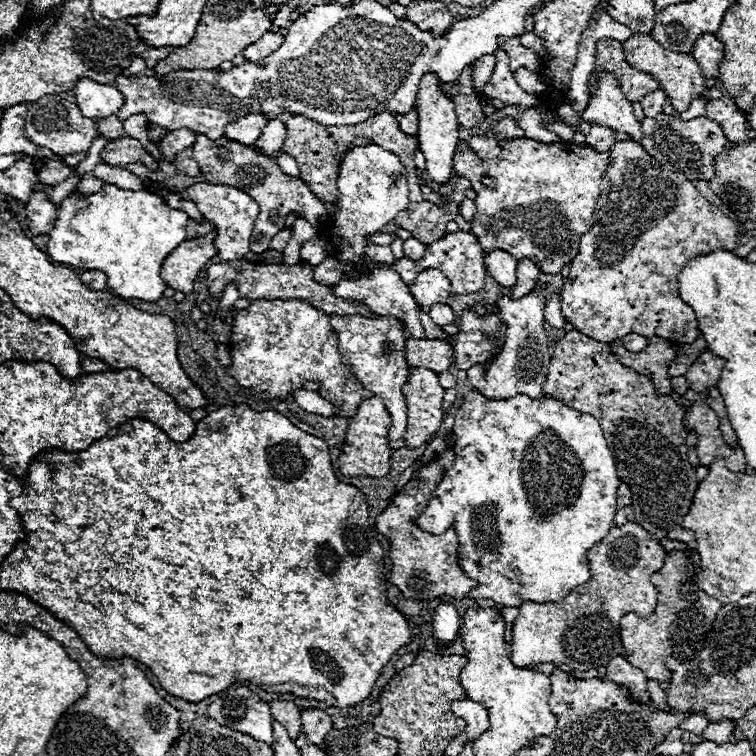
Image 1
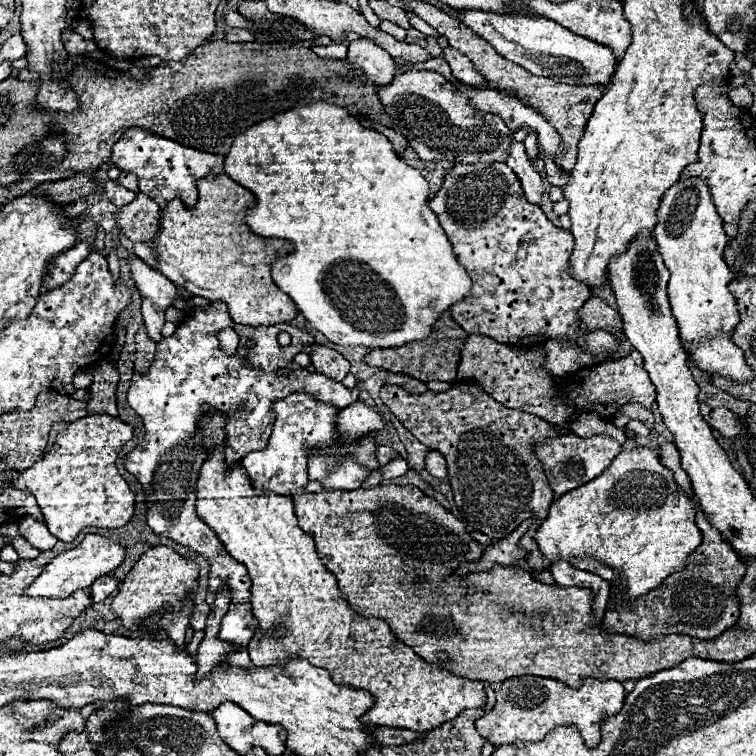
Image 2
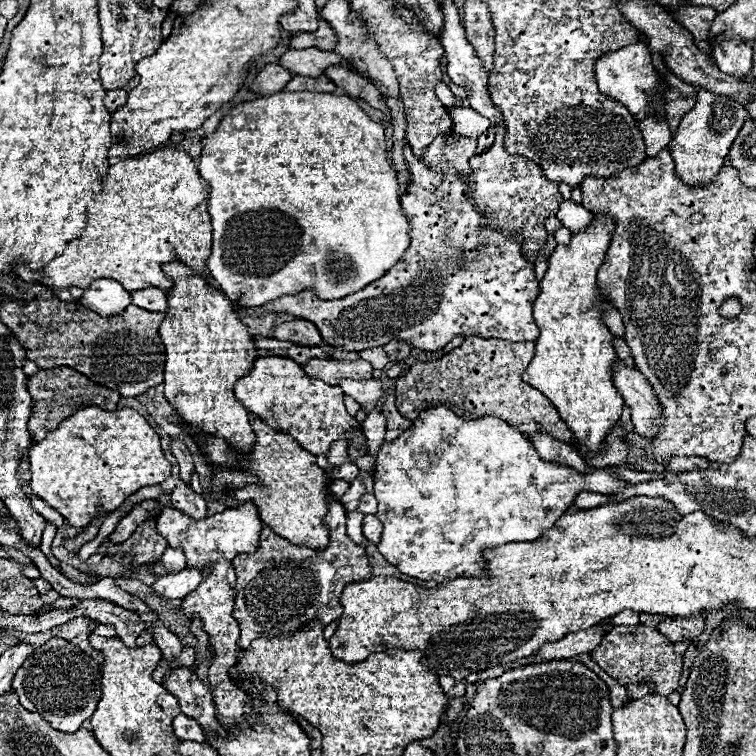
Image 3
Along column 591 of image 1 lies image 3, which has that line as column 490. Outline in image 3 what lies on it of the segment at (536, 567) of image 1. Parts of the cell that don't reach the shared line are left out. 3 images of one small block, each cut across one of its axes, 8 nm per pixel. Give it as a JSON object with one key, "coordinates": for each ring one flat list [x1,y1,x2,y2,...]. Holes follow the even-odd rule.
{"coordinates":[[438,406,438,408,430,408,430,410,420,412,420,416,412,422,412,426,400,438,396,438,394,442,384,442,382,448,380,448,380,454,376,458,376,474,374,474,374,496,378,500,376,516,384,524,384,530,382,530,382,538,376,544,376,548,402,574,412,576,412,578,420,578,420,580,426,580,426,582,434,580,436,584,448,584,450,580,456,580,456,578,490,578,490,574,486,570,486,560,482,556,484,548,494,548,494,546,510,544,510,542,536,540,538,536,542,536,542,532,546,532,568,510,570,502,574,502,574,496,578,492,614,494,614,492,620,492,622,488,628,488,628,486,630,486,630,482,626,482,624,478,620,478,616,472,612,472,608,468,594,468,588,474,586,472,580,474,574,468,558,466,554,462,542,460,538,456,538,452,534,450,532,442,522,432,518,432,514,426,506,424,506,420,500,420,496,416,482,416,482,418,474,418,474,420,462,420,450,408]]}

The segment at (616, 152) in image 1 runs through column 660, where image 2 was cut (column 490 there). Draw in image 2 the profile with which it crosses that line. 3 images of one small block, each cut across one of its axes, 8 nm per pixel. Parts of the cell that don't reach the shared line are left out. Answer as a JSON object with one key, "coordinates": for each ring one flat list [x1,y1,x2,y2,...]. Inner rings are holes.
{"coordinates":[[454,162,454,168,444,178,440,192,430,200,430,210,438,216,440,226,446,230,460,264,468,270,474,286,472,294,454,304,452,318,470,334,486,334,500,344,510,346,540,346,542,342,558,336,570,336,582,348,592,354,614,352,618,340,606,330,594,330,588,334,578,332,578,308,590,298,590,288,580,280,570,278,570,252,574,238,562,228,556,228,544,212,526,202,520,182,512,168,506,164,462,164]]}

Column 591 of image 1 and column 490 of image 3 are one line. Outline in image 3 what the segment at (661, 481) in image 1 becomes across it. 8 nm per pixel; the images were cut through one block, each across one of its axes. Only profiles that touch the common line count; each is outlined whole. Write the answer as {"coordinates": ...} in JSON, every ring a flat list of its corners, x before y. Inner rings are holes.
{"coordinates":[[466,336,466,340,442,356,438,362,414,364,404,376,396,380,396,404,398,412,408,420,414,420,422,410,434,406,448,406,464,420,482,416,498,416,530,436,536,430,548,432,556,440,572,444,570,430,558,416,556,408,542,396,542,392,530,388,522,380,526,364,534,358,532,342,508,342,502,338]]}

